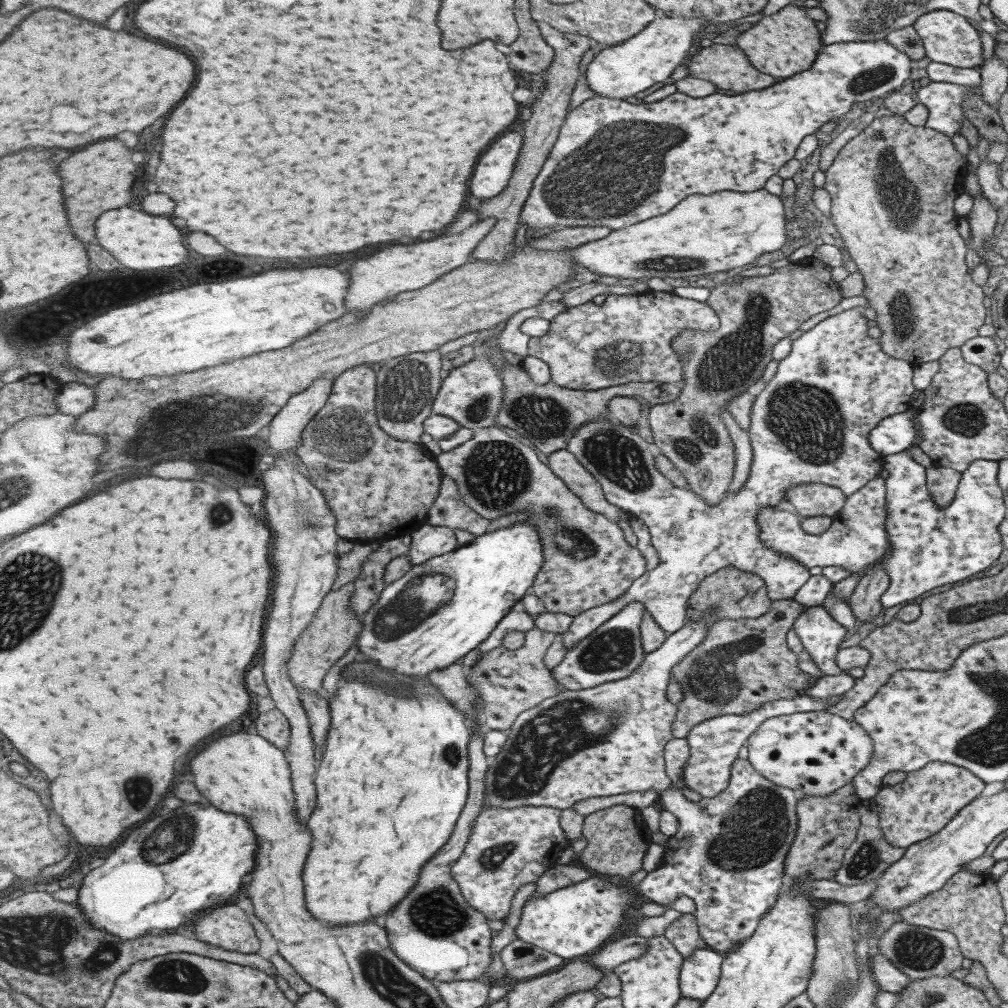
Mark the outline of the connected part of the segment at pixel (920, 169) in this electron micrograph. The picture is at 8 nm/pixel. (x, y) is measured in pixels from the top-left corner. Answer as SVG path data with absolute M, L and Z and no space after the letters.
M883 116L874 118L867 127L858 135L851 138L833 158L831 165L825 170L824 183L822 188L830 196L830 220L835 230L841 236L845 249L847 249L850 259L859 270L863 279L863 290L861 296L867 300L867 307L873 308L875 318L871 323L877 326L882 332L876 338L881 352L897 360L906 360L914 365L922 362L931 362L938 358L948 349L960 347L969 338L978 335L978 328L983 324L985 318L985 308L983 307L983 292L981 287L975 285L969 277L970 270L965 264L966 244L964 232L959 230L959 216L953 210L953 203L956 196L962 193L962 183L966 173L967 162L964 156L953 146L951 139L942 132L933 131L925 125L914 127L910 125L903 116Z

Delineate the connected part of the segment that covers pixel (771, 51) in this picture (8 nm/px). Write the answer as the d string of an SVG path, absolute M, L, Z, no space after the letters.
M787 5L774 14L764 15L751 28L739 34L734 45L747 54L751 58L750 63L763 74L782 80L803 72L811 66L818 50L823 48L821 33L815 28L814 20L805 15L805 10L803 6Z

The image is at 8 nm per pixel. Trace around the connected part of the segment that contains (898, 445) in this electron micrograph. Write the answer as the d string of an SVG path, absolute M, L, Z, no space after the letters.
M910 408L901 413L897 413L887 418L881 419L876 425L875 428L872 428L868 432L869 445L873 451L879 453L881 458L888 456L889 454L894 454L901 452L903 450L909 449L913 444L913 423L911 423L911 416L915 417L916 410Z

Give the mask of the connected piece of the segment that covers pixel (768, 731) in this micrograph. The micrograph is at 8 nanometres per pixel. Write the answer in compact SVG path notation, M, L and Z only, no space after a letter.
M827 711L797 712L775 716L759 724L747 740L750 764L777 786L806 796L831 794L863 770L872 755L872 740L855 722Z

